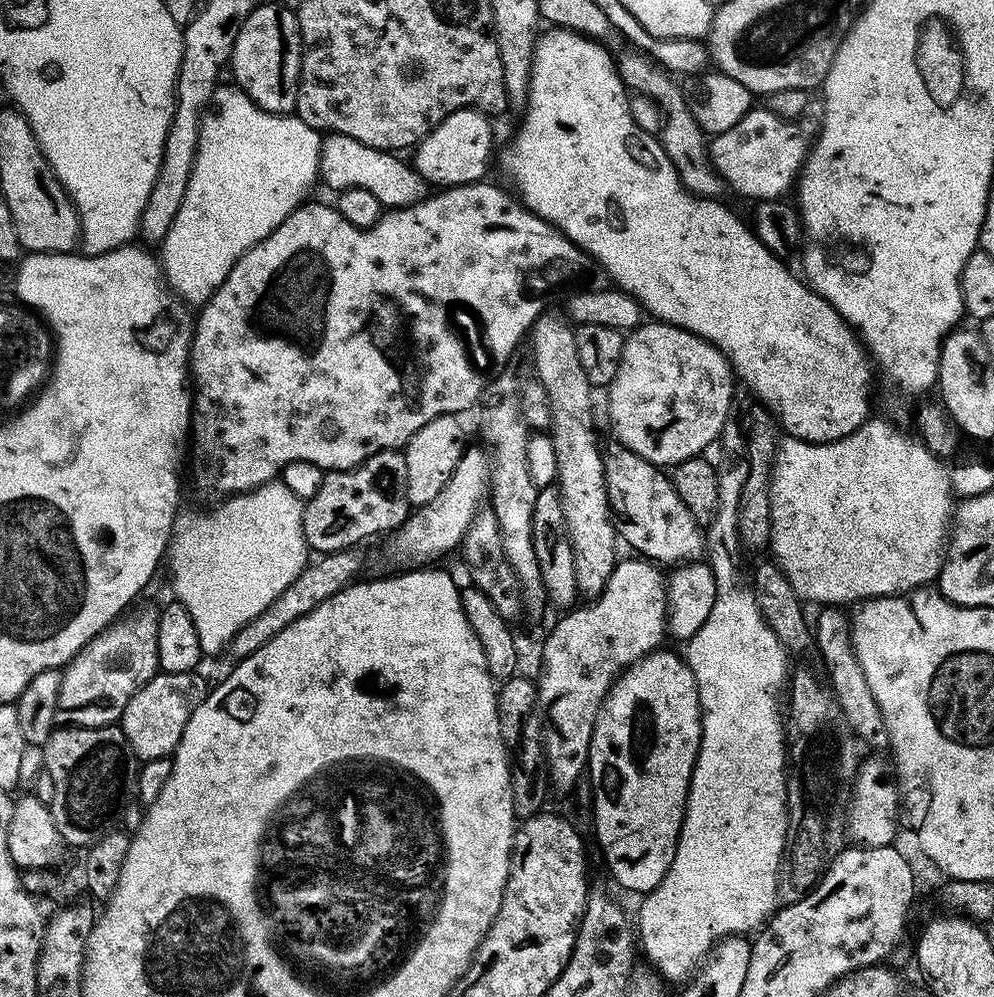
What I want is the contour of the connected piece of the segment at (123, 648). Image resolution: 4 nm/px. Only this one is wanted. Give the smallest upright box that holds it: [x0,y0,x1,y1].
[56,607,159,728]

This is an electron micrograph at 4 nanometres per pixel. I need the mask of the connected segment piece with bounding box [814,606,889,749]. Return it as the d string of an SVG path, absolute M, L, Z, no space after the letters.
M824 606L819 611L821 612L817 614L816 620L814 616L814 648L815 651L820 651L820 656L828 667L828 676L832 679L830 691L844 713L844 721L852 729L853 737L857 741L865 740L872 748L887 749L888 731L882 718L882 710L874 694L870 694L870 682L866 682L866 674L862 674L862 666L852 649L849 613L844 613L845 609L840 606Z

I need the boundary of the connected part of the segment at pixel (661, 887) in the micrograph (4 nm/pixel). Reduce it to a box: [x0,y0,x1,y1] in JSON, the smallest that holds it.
[638,422,789,981]

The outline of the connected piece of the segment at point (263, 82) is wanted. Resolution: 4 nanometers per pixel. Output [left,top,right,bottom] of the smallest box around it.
[230,2,300,115]

